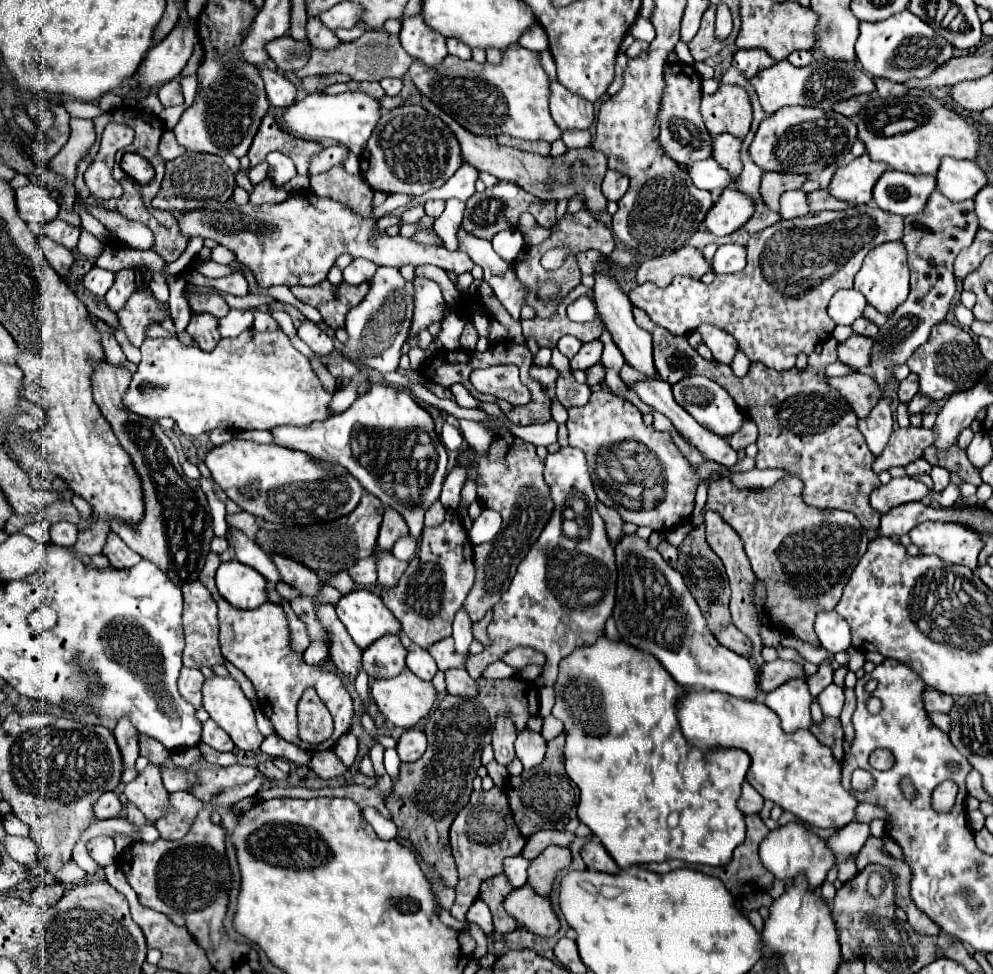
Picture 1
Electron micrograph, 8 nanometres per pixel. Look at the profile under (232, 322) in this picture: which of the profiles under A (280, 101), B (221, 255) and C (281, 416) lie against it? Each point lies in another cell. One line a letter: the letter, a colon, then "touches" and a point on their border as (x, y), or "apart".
A: apart
B: apart
C: touches (237, 335)

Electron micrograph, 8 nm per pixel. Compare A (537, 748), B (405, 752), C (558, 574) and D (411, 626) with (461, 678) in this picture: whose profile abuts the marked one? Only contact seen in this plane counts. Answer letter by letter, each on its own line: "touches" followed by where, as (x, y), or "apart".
A: apart
B: apart
C: touches (469, 674)
D: apart

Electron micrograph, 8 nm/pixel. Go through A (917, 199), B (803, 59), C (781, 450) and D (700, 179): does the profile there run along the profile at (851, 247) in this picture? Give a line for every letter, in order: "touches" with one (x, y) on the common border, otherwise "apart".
A: touches (887, 211)
B: apart
C: touches (657, 323)
D: apart

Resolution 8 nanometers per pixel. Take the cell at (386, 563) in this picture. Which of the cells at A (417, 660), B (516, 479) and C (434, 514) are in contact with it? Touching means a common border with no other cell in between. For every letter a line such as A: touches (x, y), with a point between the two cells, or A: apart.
A: apart
B: apart
C: apart

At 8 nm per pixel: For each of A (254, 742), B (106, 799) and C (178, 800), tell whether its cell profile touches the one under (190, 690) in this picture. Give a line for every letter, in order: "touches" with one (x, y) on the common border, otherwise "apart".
A: touches (202, 692)
B: apart
C: apart

